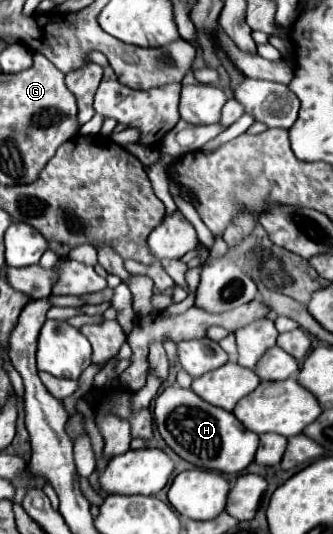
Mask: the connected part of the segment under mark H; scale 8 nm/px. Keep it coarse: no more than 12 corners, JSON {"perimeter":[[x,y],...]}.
{"perimeter":[[193,390],[155,400],[167,446],[197,468],[237,474],[259,436]]}

